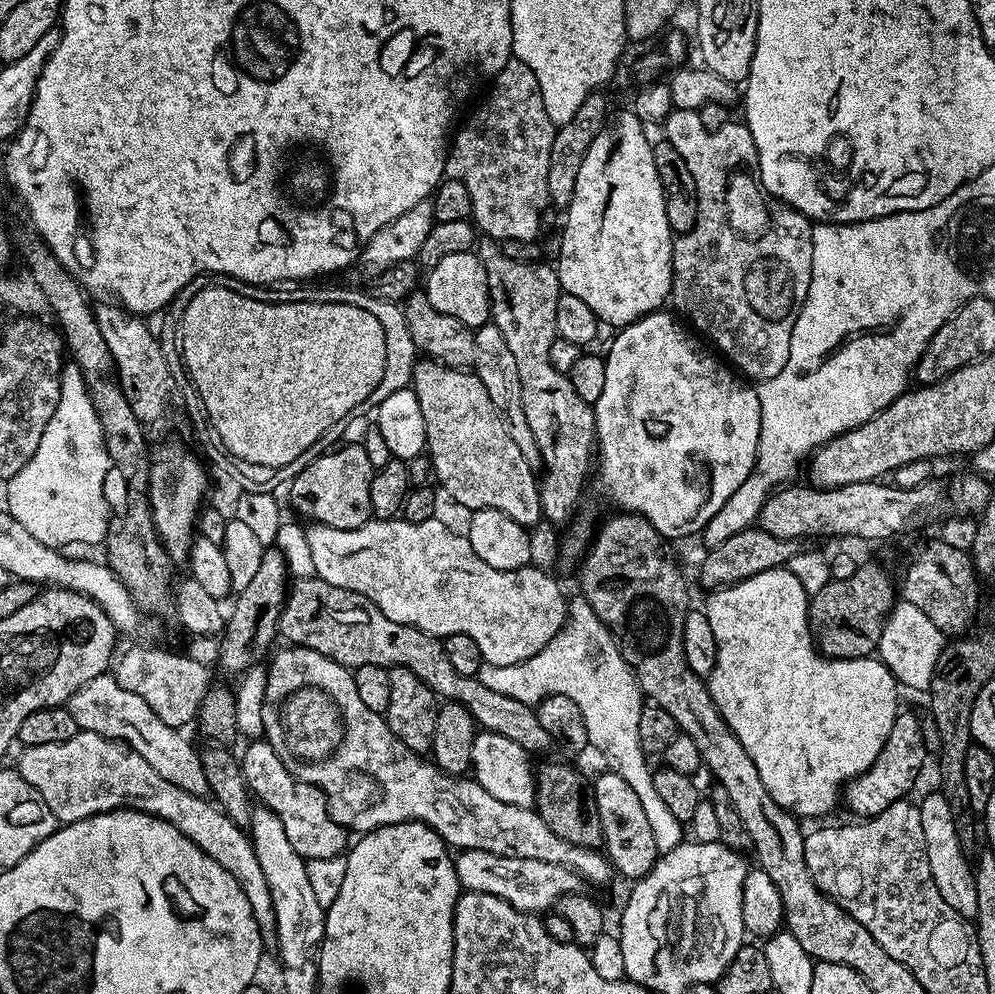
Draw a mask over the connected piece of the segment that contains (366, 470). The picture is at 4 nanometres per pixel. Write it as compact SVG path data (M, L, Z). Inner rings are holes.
M363 443L348 444L337 452L328 452L312 460L296 476L292 484L292 504L304 516L313 516L313 521L338 530L354 531L373 519L370 502L370 482L374 463L368 457Z

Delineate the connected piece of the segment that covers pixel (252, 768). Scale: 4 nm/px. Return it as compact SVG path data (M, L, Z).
M256 738L249 744L252 744L248 748L248 764L246 760L249 789L263 807L272 809L279 816L280 824L286 830L286 838L290 838L290 846L294 846L294 850L298 850L298 854L308 862L329 860L341 855L349 847L349 833L339 819L332 817L331 820L320 808L326 799L325 793L293 776L267 739Z

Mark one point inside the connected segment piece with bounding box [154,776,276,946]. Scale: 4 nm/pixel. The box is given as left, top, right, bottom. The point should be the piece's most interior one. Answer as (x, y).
(199, 818)

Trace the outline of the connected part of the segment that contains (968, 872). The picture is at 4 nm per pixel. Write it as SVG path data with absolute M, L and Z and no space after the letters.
M935 791L930 793L924 801L919 801L918 804L920 817L922 818L922 834L926 834L930 874L934 878L934 886L938 886L938 894L942 894L942 898L946 898L949 906L959 916L972 918L975 917L978 910L974 868L960 844L954 814L950 810L950 802L944 796L943 791Z

